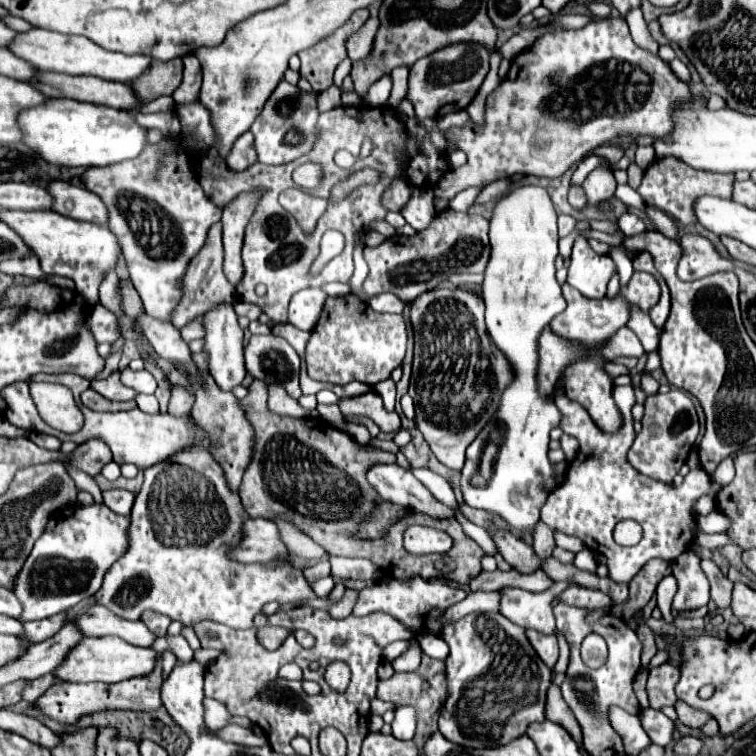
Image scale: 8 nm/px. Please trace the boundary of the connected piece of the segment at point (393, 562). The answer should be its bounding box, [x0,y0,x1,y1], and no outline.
[240,380,486,584]

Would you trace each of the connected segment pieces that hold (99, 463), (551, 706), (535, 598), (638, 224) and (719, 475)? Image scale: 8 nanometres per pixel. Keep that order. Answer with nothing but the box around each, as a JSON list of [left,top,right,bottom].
[[70,438,112,476],[546,684,582,742],[498,584,562,634],[618,210,646,232],[712,458,734,486]]

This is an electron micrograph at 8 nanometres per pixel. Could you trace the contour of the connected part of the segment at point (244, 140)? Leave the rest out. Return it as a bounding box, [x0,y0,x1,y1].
[226,132,258,172]

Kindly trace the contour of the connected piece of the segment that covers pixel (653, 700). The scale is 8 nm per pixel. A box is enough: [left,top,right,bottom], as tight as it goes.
[648,662,680,710]

